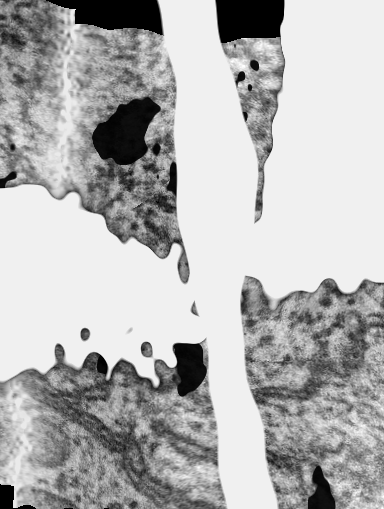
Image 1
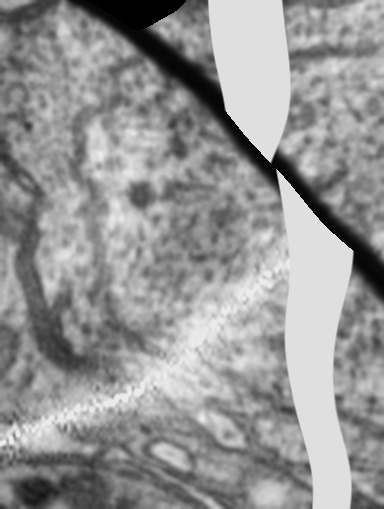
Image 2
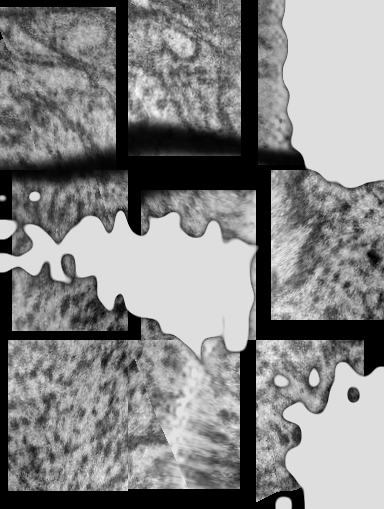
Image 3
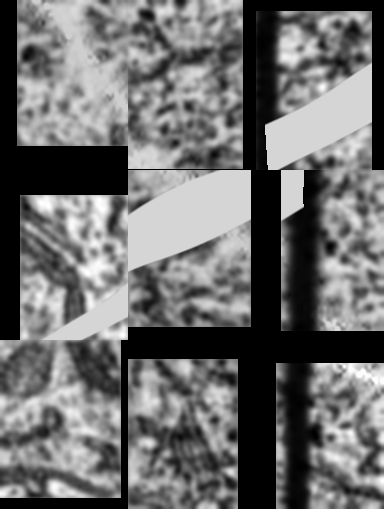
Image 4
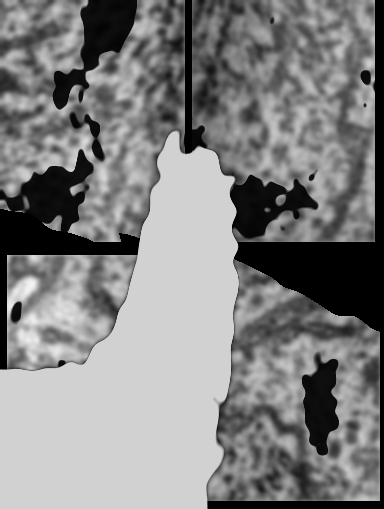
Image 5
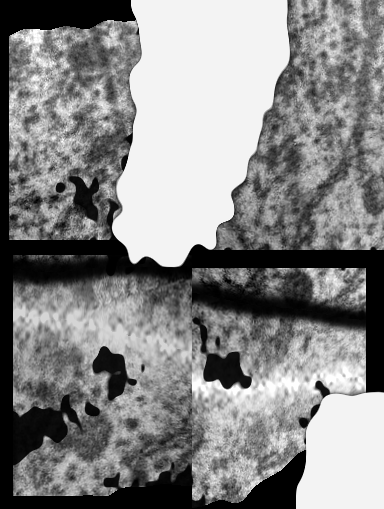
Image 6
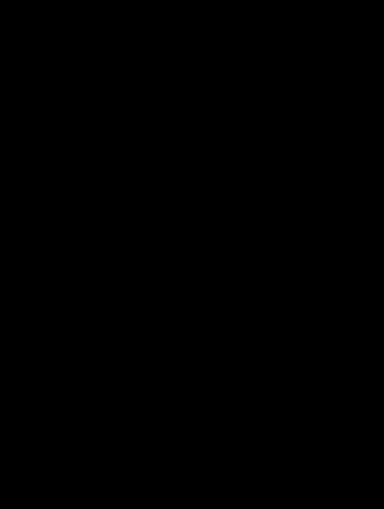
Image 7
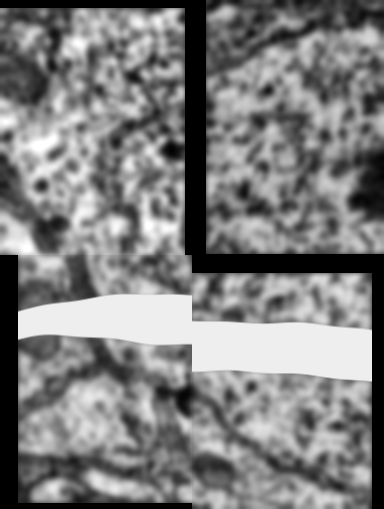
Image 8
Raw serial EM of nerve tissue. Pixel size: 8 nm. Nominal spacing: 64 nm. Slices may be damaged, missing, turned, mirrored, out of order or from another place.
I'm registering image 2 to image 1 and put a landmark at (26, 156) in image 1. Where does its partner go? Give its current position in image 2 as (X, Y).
(273, 398)

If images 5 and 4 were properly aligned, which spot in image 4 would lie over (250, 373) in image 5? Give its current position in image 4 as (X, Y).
(93, 252)

